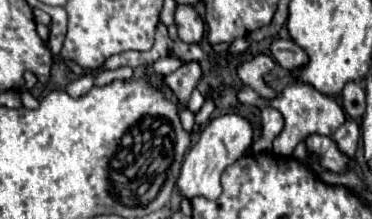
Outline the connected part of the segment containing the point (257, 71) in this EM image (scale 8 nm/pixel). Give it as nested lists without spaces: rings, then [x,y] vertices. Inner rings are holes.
[[[259,54],[259,56],[255,56],[253,60],[239,64],[239,66],[237,66],[237,74],[239,74],[239,78],[243,80],[243,84],[251,86],[257,94],[261,94],[263,98],[269,98],[269,100],[271,100],[275,92],[265,86],[263,76],[273,68],[273,64],[275,64],[275,62],[273,62],[267,54]]]

